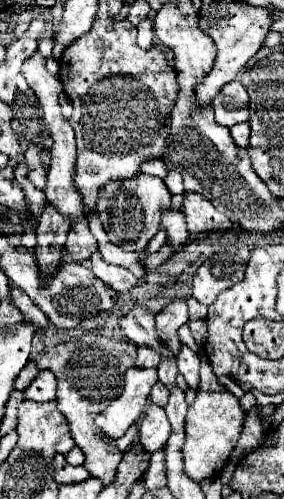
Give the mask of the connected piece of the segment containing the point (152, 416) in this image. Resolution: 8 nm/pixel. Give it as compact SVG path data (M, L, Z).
M150 404L140 420L140 444L152 454L160 448L164 448L168 436L170 436L170 422L166 418L166 412L162 406Z

